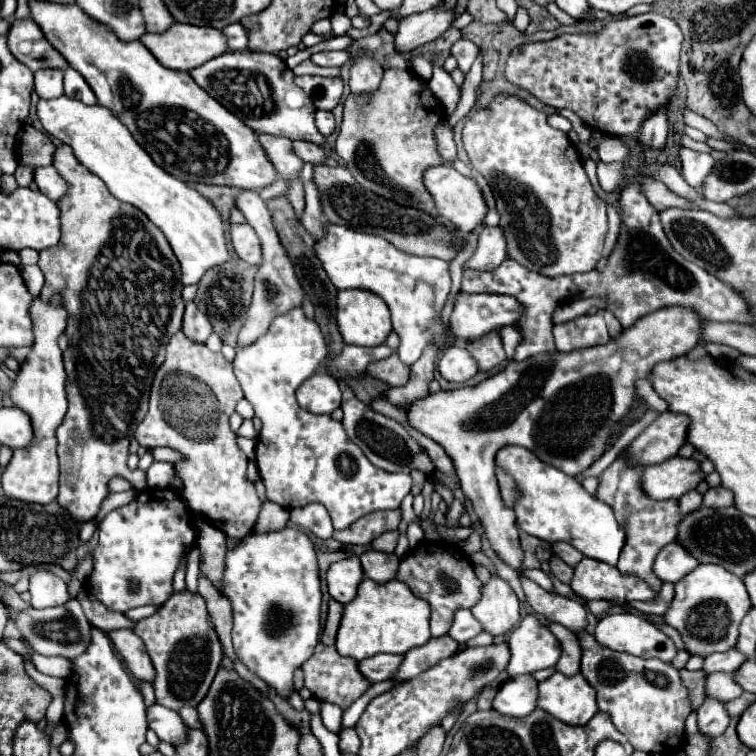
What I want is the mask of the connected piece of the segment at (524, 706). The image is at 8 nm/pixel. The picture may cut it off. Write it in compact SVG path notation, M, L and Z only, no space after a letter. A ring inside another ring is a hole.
M516 676L506 680L492 702L492 708L504 716L522 718L536 708L538 698L538 682L534 676Z

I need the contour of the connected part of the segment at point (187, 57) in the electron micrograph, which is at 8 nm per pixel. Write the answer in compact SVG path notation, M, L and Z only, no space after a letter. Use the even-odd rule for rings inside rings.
M172 24L168 30L160 32L160 34L152 34L146 32L140 42L154 54L154 58L170 68L170 70L180 70L180 72L188 72L194 70L198 66L202 66L204 62L208 62L210 58L216 58L218 54L226 52L226 38L222 38L222 32L210 26L190 26L190 24Z

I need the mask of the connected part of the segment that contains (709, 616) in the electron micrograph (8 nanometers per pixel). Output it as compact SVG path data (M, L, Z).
M700 564L676 584L676 596L664 618L682 634L690 654L708 656L736 644L738 626L750 608L752 602L742 578L718 564Z

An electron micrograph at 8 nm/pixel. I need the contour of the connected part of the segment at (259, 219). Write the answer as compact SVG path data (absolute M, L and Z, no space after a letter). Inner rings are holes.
M246 190L246 192L240 192L240 196L236 198L236 204L238 204L238 210L246 216L248 224L256 230L256 234L258 234L258 238L262 242L262 252L264 252L262 266L256 272L252 306L248 310L248 318L246 318L246 322L244 322L242 330L240 330L240 336L238 336L238 346L248 346L250 342L256 342L256 338L260 338L268 330L272 318L302 306L304 290L300 286L300 280L298 280L296 272L294 272L290 256L286 254L286 248L282 246L282 242L280 242L280 238L276 234L276 228L272 224L272 218L270 218L270 212L266 208L266 202L258 194Z

